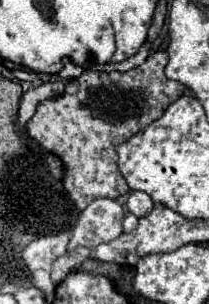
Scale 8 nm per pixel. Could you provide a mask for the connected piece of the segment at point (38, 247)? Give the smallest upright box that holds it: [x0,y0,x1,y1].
[23,232,71,288]

